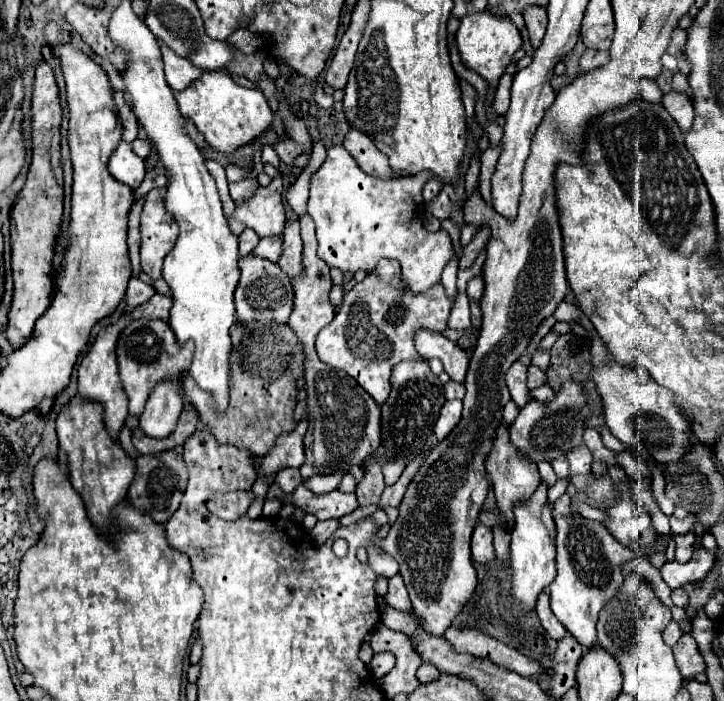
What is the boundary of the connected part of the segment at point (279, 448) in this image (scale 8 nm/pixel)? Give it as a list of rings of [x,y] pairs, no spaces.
[[[305,413],[302,420],[297,424],[297,429],[279,437],[275,449],[261,459],[259,465],[259,475],[271,477],[279,469],[285,467],[301,467],[305,463],[305,453],[303,453],[303,437],[308,428],[308,416]]]

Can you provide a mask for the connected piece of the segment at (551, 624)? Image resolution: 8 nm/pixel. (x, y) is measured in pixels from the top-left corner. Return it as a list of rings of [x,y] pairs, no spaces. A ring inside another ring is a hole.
[[[541,593],[539,595],[539,599],[537,599],[537,615],[539,615],[539,619],[541,619],[541,625],[545,627],[545,631],[553,637],[553,639],[563,639],[565,637],[565,633],[567,633],[567,629],[559,623],[559,619],[553,615],[553,611],[551,611],[551,607],[549,607],[549,593]]]

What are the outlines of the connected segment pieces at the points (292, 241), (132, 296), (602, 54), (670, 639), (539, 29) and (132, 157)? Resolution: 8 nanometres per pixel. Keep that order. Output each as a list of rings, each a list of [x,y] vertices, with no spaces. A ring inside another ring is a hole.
[[[299,221],[287,223],[283,236],[283,255],[281,255],[277,265],[289,277],[297,277],[303,271],[302,252],[303,242],[300,235]]]
[[[131,277],[129,289],[127,289],[127,295],[125,295],[125,301],[127,301],[127,307],[129,307],[129,309],[135,309],[135,307],[147,303],[153,295],[155,295],[153,285],[147,285],[147,283],[143,283],[141,279]]]
[[[587,49],[585,55],[581,57],[581,71],[591,71],[591,69],[597,69],[597,67],[603,67],[607,61],[609,55],[607,51],[593,51],[593,49]]]
[[[671,621],[669,625],[667,625],[667,629],[663,631],[663,639],[665,639],[665,645],[675,645],[677,641],[679,641],[679,637],[681,637],[681,629],[679,629],[679,625],[675,623],[675,621]]]
[[[527,7],[523,11],[523,17],[525,17],[531,45],[539,47],[541,39],[545,37],[545,29],[547,29],[547,11],[543,7]]]
[[[121,141],[109,159],[109,171],[117,181],[129,185],[131,189],[137,189],[147,169],[145,169],[145,161],[133,153],[131,145]]]

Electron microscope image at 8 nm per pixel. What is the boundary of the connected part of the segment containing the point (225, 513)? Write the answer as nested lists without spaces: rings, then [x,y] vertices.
[[[235,491],[235,493],[227,493],[227,495],[221,495],[217,493],[209,503],[207,507],[221,519],[227,519],[227,521],[235,521],[239,519],[241,515],[247,513],[249,505],[253,503],[253,493],[243,493],[243,491]]]

